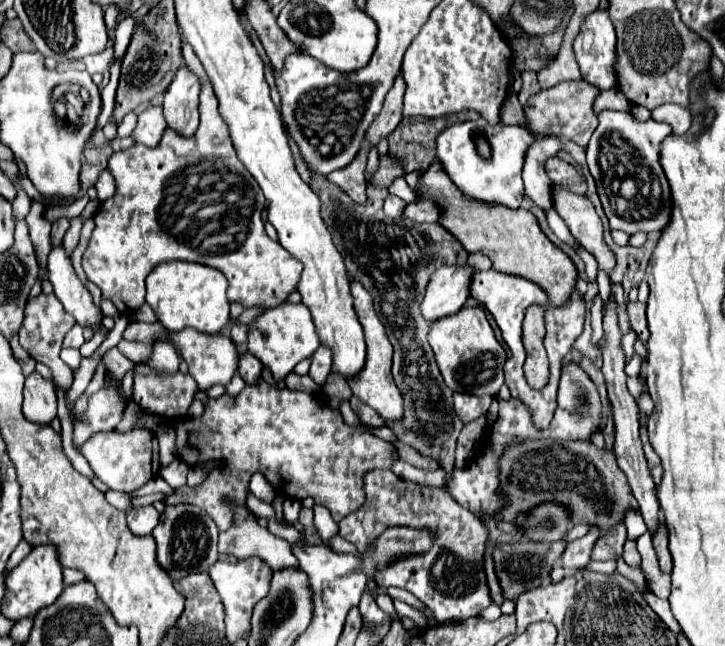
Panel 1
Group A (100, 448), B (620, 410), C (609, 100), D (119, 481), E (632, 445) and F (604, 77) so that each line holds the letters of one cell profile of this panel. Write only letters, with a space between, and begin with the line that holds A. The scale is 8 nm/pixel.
A D
B E
C
F

